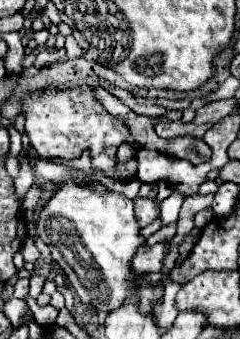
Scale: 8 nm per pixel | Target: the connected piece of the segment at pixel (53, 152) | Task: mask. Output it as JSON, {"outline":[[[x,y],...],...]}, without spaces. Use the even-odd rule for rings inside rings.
{"outline":[[[48,86],[42,90],[34,90],[34,92],[26,92],[22,98],[22,114],[26,120],[26,134],[30,138],[30,144],[36,148],[36,152],[42,158],[78,158],[82,156],[82,152],[88,152],[92,158],[92,166],[102,170],[108,178],[128,182],[136,179],[138,164],[136,157],[132,157],[128,164],[116,164],[116,150],[122,142],[130,142],[132,146],[136,146],[134,140],[130,140],[128,128],[116,120],[110,118],[110,114],[92,98],[90,94],[90,86],[78,86],[72,90],[60,90],[56,86]]]}

